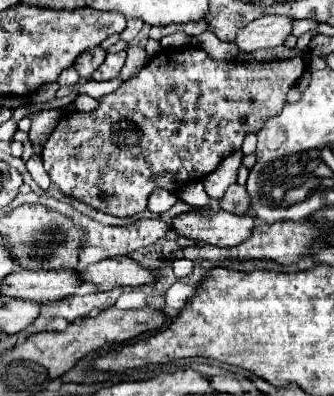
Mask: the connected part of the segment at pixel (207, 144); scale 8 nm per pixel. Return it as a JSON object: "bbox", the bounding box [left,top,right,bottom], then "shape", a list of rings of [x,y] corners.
{"bbox":[42,47,304,217],"shape":[[[180,47],[180,49],[164,49],[162,53],[154,55],[134,77],[130,77],[128,81],[122,83],[122,87],[110,95],[104,95],[98,99],[98,107],[92,111],[92,113],[68,113],[60,119],[60,123],[56,125],[54,133],[50,135],[50,139],[46,141],[44,145],[44,151],[42,151],[42,159],[44,159],[44,169],[48,171],[50,179],[60,187],[60,191],[64,195],[70,195],[70,197],[76,197],[84,203],[88,203],[90,207],[98,209],[98,211],[104,211],[104,213],[110,213],[110,215],[116,215],[116,217],[132,217],[134,213],[140,213],[146,209],[146,201],[148,201],[148,195],[162,187],[166,191],[180,191],[180,187],[184,187],[184,183],[190,183],[192,179],[200,181],[204,179],[204,175],[212,173],[220,161],[224,157],[228,157],[230,153],[234,153],[236,149],[242,147],[242,141],[248,133],[256,133],[262,129],[262,125],[266,123],[266,119],[274,117],[286,103],[286,95],[288,91],[296,85],[296,81],[300,79],[300,75],[304,73],[304,61],[300,57],[294,57],[294,59],[276,59],[276,61],[216,61],[212,59],[204,49],[200,47]]]}

